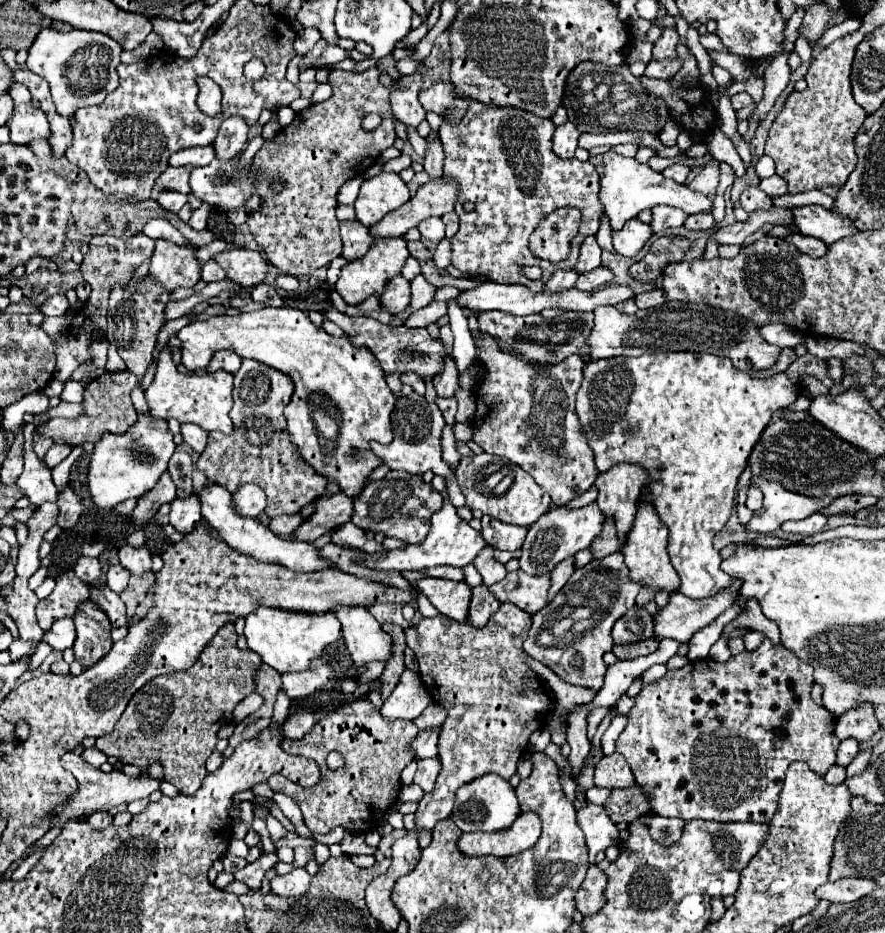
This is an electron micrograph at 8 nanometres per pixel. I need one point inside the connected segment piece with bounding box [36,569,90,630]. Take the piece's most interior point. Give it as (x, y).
(69, 591)

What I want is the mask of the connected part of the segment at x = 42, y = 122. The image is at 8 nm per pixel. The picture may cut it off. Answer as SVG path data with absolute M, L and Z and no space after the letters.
M12 84L8 94L14 100L14 116L8 122L10 140L14 144L30 144L32 140L48 138L50 126L48 126L46 114L44 110L34 108L30 104L30 92L26 90L26 86Z

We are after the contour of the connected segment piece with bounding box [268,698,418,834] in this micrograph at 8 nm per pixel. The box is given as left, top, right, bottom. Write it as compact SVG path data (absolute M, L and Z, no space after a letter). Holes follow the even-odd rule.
M366 698L344 706L342 710L330 714L326 720L318 722L306 738L282 740L282 750L288 754L308 756L320 766L322 778L312 788L296 786L284 776L272 776L268 780L274 792L282 792L300 806L304 824L312 834L328 834L336 826L348 832L370 832L380 826L388 810L398 802L402 788L400 774L414 760L410 754L410 742L416 738L418 728L410 720L388 722L382 718L380 710ZM330 752L340 752L344 756L344 766L330 770L326 766L326 756Z

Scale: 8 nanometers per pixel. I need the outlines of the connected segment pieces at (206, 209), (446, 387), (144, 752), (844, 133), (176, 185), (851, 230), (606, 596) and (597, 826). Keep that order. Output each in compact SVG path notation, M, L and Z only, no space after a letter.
M202 204L198 210L192 212L192 218L190 218L188 224L190 224L194 230L204 230L204 228L206 228L208 214L210 214L210 204Z
M448 356L444 360L444 368L442 368L442 374L436 374L434 376L434 388L436 388L436 394L438 396L454 396L456 392L456 384L458 384L458 376L456 376L456 364L454 360Z
M226 624L204 648L200 658L188 672L176 672L170 676L166 674L146 682L144 688L148 688L148 692L138 690L134 694L122 718L118 720L118 726L110 734L98 738L96 748L108 756L118 758L122 764L138 766L140 772L146 772L150 764L158 762L164 768L166 782L174 784L180 794L186 794L186 796L194 794L200 788L204 776L208 774L204 764L206 764L206 758L216 750L216 740L218 740L216 732L222 728L222 722L226 724L228 720L234 720L232 710L236 708L236 704L254 692L254 676L262 666L262 660L258 658L258 654L250 650L240 650L236 646L236 640L238 636L234 630L234 624Z
M858 30L826 46L814 58L806 74L808 88L804 92L792 92L786 98L784 110L770 128L766 156L776 162L776 174L788 182L790 194L824 186L842 186L856 168L854 136L862 126L866 112L852 98L850 66L864 34L864 30Z
M168 166L168 168L164 170L164 174L158 178L158 182L154 182L152 200L156 200L156 198L158 198L158 190L174 190L174 192L188 194L188 192L190 192L188 178L190 178L190 170Z
M808 204L794 208L794 224L800 228L802 234L814 236L828 246L844 236L852 236L858 230L852 226L852 222L832 210L826 210L818 204Z
M620 552L578 568L558 592L554 604L544 606L532 616L532 626L522 648L528 656L548 666L564 682L600 692L608 668L602 656L614 646L610 636L612 626L626 614L628 608L634 606L634 598L640 588L642 586L630 580Z
M586 802L586 806L576 812L576 818L578 818L582 832L586 834L589 864L595 864L596 854L604 852L608 846L616 844L620 832L616 828L616 824L610 822L610 818L602 810L602 806L596 806L590 802Z

